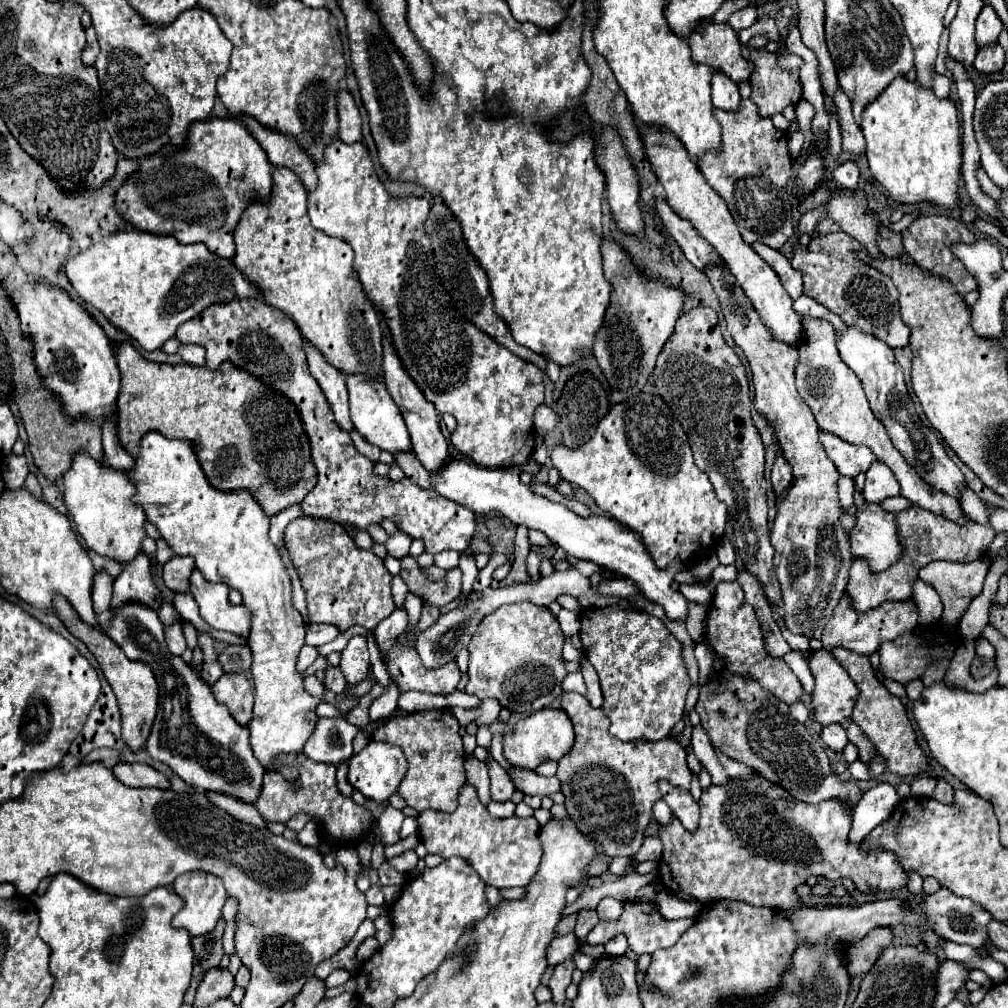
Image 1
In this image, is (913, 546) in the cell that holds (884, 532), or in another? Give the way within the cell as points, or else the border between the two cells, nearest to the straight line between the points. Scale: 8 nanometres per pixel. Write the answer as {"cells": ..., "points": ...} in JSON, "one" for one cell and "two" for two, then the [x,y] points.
{"cells":"two","points":[[853,557],[863,559],[874,572],[884,571],[900,559],[903,546],[896,530],[894,514]]}

